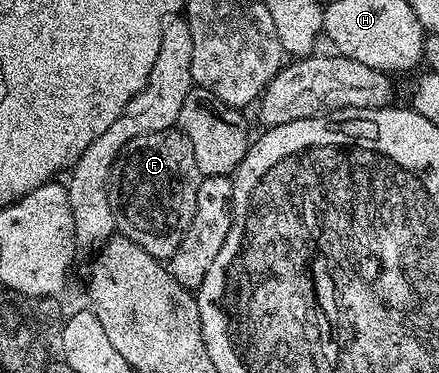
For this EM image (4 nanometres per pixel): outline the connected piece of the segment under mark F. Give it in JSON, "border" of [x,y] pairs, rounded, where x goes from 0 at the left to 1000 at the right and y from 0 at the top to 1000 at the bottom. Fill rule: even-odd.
{"border":[[[412,349],[310,367],[278,399],[264,437],[264,504],[278,512],[278,539],[264,547],[267,619],[355,694],[385,700],[446,574],[460,475],[437,424],[437,381]]]}

